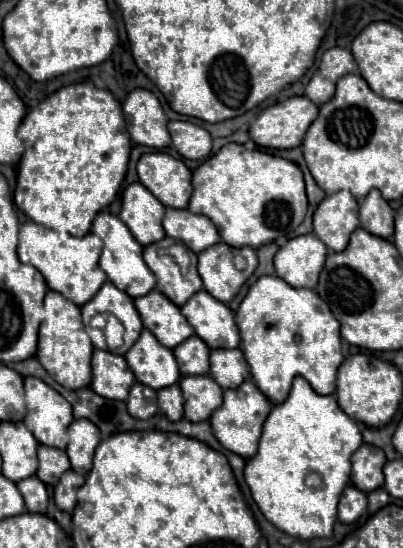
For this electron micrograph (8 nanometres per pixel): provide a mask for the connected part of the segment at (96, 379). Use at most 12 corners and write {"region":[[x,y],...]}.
{"region":[[93,350],[91,388],[127,400],[135,376],[123,356]]}

